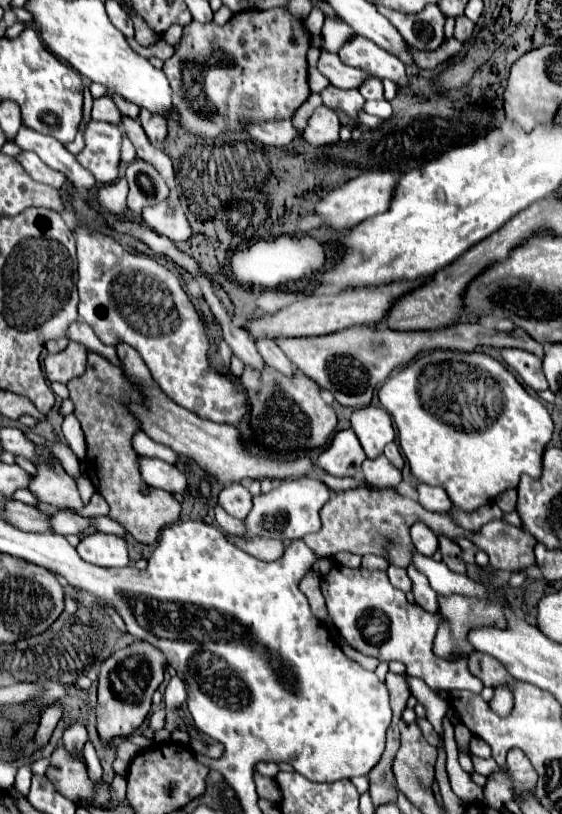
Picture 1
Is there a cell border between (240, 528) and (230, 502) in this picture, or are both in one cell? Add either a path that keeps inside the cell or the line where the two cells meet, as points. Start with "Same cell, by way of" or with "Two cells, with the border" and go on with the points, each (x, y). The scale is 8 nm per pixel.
Two cells, with the border (218, 504), (233, 518), (246, 521)

